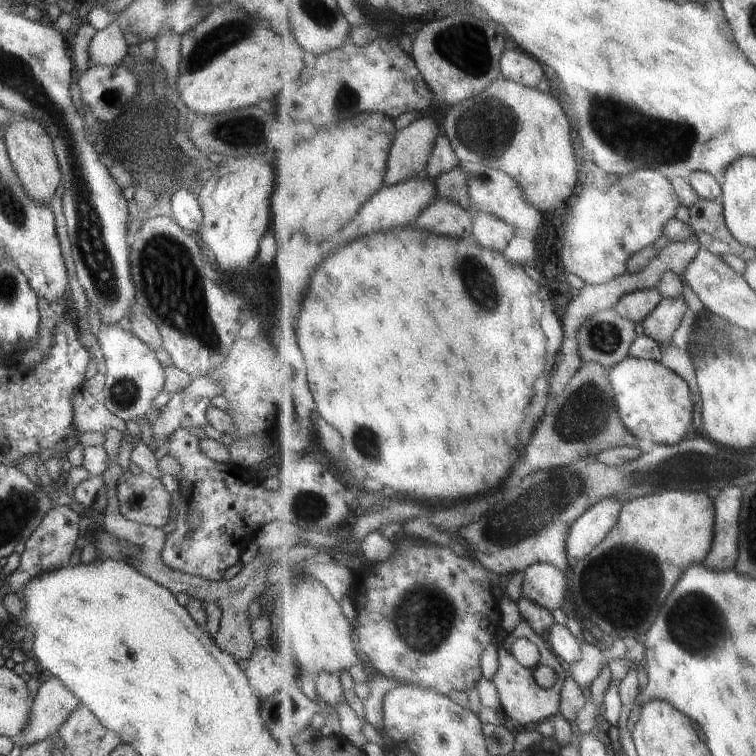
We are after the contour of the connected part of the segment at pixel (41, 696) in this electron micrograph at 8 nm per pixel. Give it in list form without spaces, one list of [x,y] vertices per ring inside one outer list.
[[[58,678],[41,682],[30,706],[30,724],[22,730],[22,736],[15,743],[22,749],[48,738],[57,732],[79,704],[80,700]]]

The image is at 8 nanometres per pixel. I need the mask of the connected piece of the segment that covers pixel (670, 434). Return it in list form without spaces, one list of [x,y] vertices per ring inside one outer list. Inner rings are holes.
[[[630,356],[609,372],[622,420],[636,438],[675,445],[693,434],[696,403],[690,384],[674,369],[662,361]]]

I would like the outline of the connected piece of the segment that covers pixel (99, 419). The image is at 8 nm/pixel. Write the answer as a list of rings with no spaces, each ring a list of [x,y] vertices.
[[[82,387],[76,388],[72,394],[74,408],[73,426],[76,432],[100,431],[108,432],[112,428],[123,432],[126,422],[114,416],[102,403],[100,397],[92,396]]]

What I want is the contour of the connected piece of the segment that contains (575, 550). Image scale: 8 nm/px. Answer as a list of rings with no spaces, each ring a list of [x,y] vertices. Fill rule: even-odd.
[[[610,497],[610,500],[595,504],[572,528],[568,540],[569,557],[572,560],[586,558],[598,548],[610,532],[618,526],[624,502]]]

